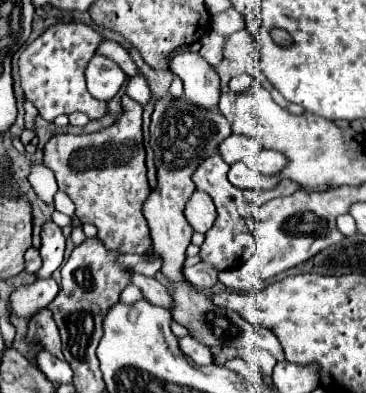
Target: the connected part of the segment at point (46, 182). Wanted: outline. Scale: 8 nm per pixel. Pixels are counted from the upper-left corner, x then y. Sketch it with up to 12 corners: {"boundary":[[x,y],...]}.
{"boundary":[[34,165],[30,179],[44,203],[54,203],[58,191],[54,173]]}

